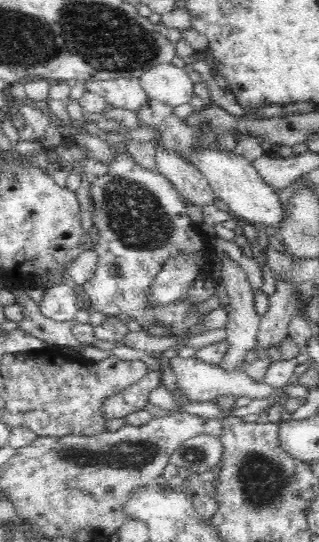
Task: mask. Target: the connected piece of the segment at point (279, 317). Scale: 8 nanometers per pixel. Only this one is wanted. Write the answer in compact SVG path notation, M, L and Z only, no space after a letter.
M276 281L276 292L269 297L270 306L261 314L257 341L253 348L256 350L256 360L246 363L246 373L252 380L264 381L266 370L272 364L270 348L280 350L282 342L288 338L290 318L302 305L297 295L298 292L292 285Z

